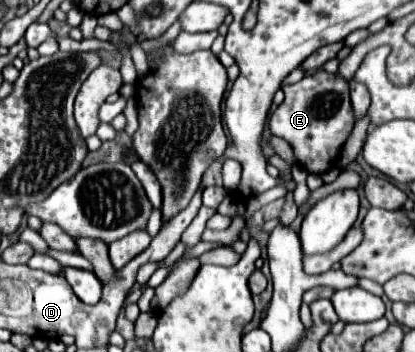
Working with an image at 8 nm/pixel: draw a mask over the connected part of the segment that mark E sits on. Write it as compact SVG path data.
M317 70L315 74L307 74L297 84L283 86L283 92L285 92L283 104L269 118L271 132L275 136L285 138L293 146L297 162L307 172L311 174L327 172L335 164L355 124L349 100L349 82L343 80L339 74Z

